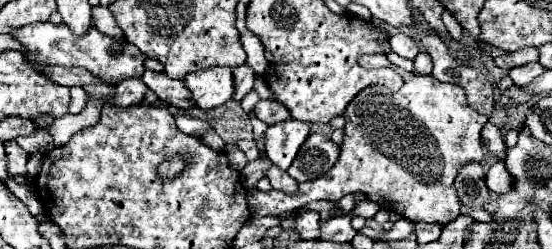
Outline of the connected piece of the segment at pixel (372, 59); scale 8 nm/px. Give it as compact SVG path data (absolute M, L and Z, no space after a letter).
M378 53L362 55L362 57L358 59L358 63L360 63L360 67L364 67L364 69L374 69L374 67L394 67L394 65L386 59L386 55L378 55Z

